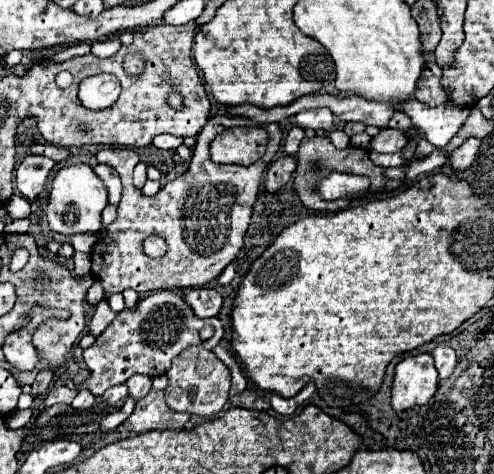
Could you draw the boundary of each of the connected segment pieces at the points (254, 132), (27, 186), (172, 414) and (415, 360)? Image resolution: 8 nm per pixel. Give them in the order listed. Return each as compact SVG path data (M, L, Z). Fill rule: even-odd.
M235 127L219 133L215 137L211 159L215 163L235 163L253 165L267 149L269 135L261 127Z
M27 155L15 171L17 193L29 201L37 201L41 191L47 185L49 173L55 167L55 161L43 155Z
M151 389L149 395L137 401L137 407L125 421L125 427L133 435L150 430L181 430L189 419L189 414L169 408L164 400L163 391Z
M423 353L415 357L405 357L395 367L391 405L397 413L413 409L417 405L421 407L429 403L429 399L435 395L437 385L437 369L431 355Z

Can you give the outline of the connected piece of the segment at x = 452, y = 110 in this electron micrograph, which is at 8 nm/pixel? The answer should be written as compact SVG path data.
M417 99L405 101L401 109L413 119L419 129L419 135L411 137L411 141L417 143L423 137L437 148L445 147L451 141L451 137L459 131L459 127L467 121L471 113L469 107L461 107L449 101L439 107L429 107Z

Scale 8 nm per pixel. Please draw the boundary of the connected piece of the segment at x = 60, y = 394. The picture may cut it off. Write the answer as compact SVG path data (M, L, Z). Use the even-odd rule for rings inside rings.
M67 386L54 387L47 393L47 397L45 397L45 405L47 407L55 404L71 405L78 391L79 389L77 388L70 389Z

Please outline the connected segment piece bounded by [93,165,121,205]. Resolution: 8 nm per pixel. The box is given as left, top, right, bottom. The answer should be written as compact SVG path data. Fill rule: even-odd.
M95 165L93 171L97 175L101 175L101 181L103 181L105 189L107 189L109 203L111 205L117 205L119 199L121 199L121 179L119 179L117 171L113 167L109 167L109 165Z

